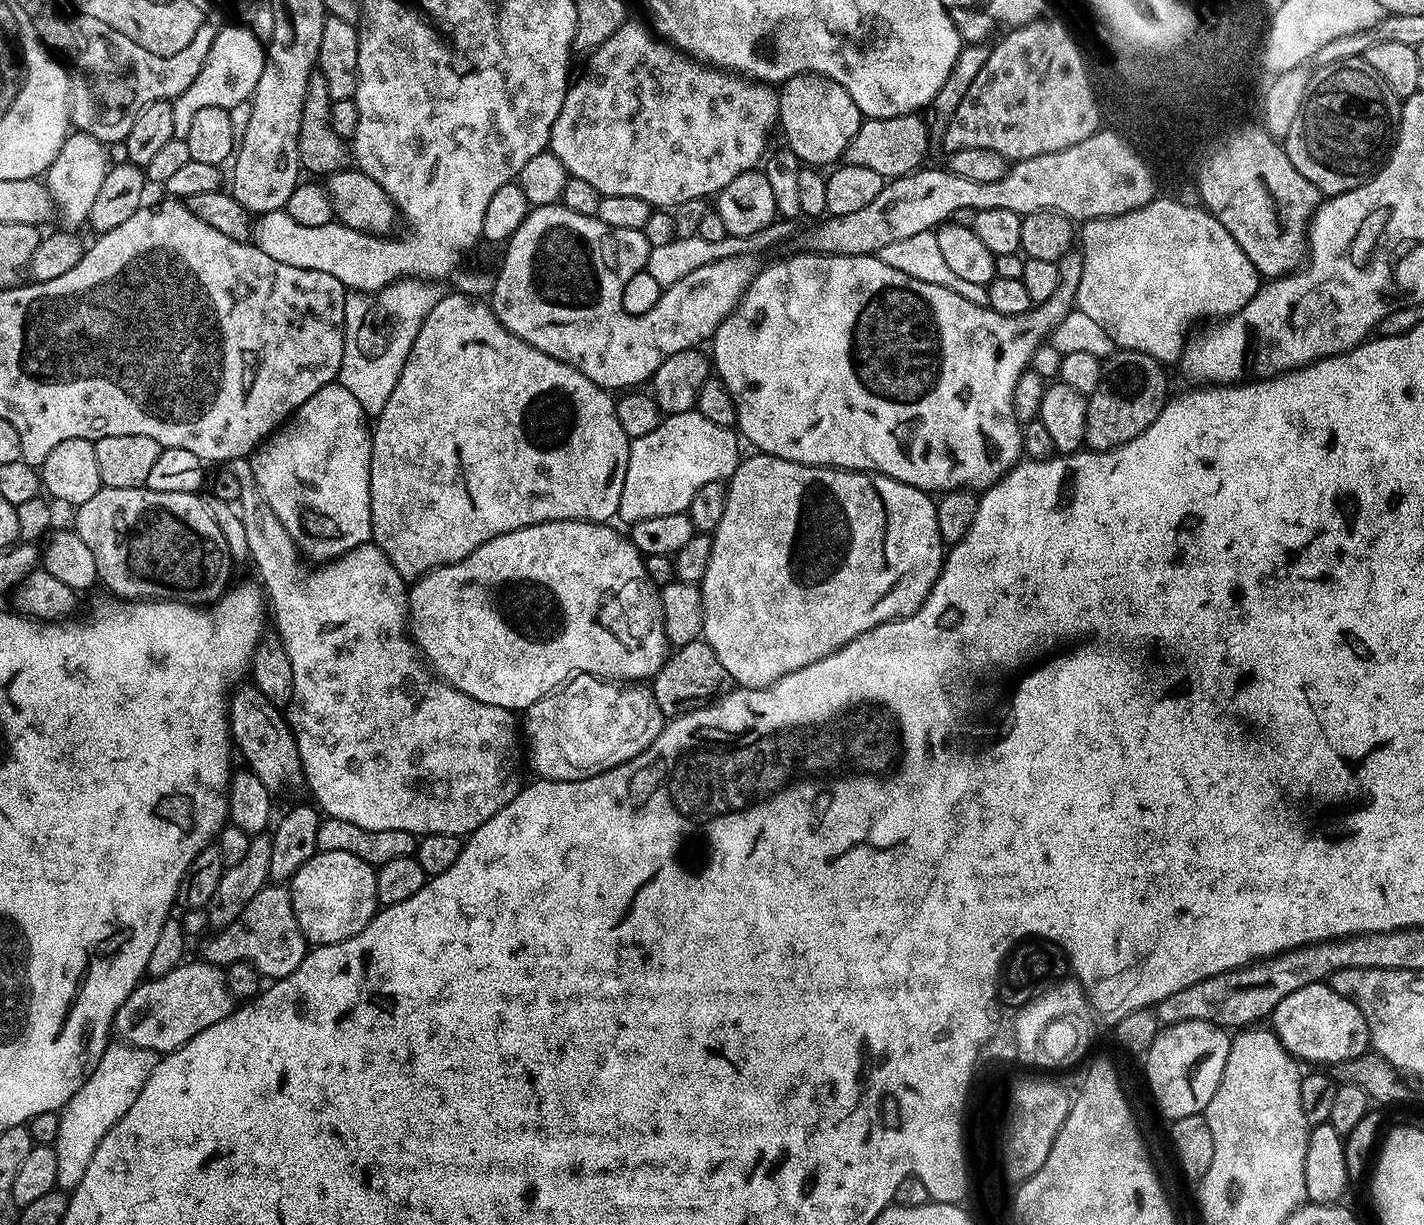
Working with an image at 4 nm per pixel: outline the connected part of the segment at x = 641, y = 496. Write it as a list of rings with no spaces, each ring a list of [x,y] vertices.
[[[693,410],[686,414],[667,417],[660,428],[654,430],[654,434],[646,434],[646,438],[631,441],[624,489],[620,495],[619,519],[624,519],[625,525],[631,526],[666,514],[687,513],[688,507],[695,502],[696,495],[707,484],[712,484],[715,480],[731,481],[732,475],[739,470],[742,463],[741,441],[738,436],[736,441],[735,435],[737,436],[737,433],[733,429],[714,426],[714,422],[706,422],[706,418],[702,418],[700,412]]]

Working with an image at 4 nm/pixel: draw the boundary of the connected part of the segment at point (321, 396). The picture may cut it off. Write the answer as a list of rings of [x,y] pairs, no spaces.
[[[333,382],[322,390],[318,390],[318,394],[314,394],[314,398],[310,398],[310,402],[306,402],[296,411],[287,426],[281,427],[279,431],[269,436],[255,449],[250,460],[254,479],[258,482],[258,488],[270,509],[274,510],[279,522],[282,522],[282,526],[290,533],[313,536],[316,540],[345,540],[348,546],[366,544],[372,540],[372,436],[370,435],[370,420],[368,424],[367,419],[369,420],[369,417],[358,402],[358,398],[354,398],[354,394],[350,394],[350,390],[346,390],[343,384]]]

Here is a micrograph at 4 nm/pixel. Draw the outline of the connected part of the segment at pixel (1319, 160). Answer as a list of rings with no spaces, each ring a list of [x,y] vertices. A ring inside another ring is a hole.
[[[1324,66],[1319,69],[1321,72],[1313,74],[1312,81],[1304,92],[1304,101],[1299,101],[1293,128],[1282,144],[1290,162],[1294,162],[1294,170],[1298,170],[1298,174],[1302,174],[1302,178],[1319,188],[1321,193],[1332,198],[1360,187],[1362,180],[1356,175],[1360,168],[1366,167],[1375,158],[1376,151],[1387,142],[1388,135],[1390,140],[1394,132],[1394,121],[1398,116],[1398,97],[1387,84],[1363,67],[1340,67]]]

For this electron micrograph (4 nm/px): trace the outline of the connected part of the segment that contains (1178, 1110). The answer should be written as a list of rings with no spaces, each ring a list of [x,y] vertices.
[[[1191,1020],[1161,1031],[1152,1048],[1146,1053],[1148,1060],[1148,1084],[1160,1103],[1160,1112],[1175,1122],[1182,1118],[1199,1116],[1202,1112],[1202,1100],[1196,1093],[1196,1072],[1205,1072],[1212,1078],[1218,1078],[1226,1070],[1230,1058],[1233,1037],[1227,1036],[1223,1027],[1206,1020]]]

